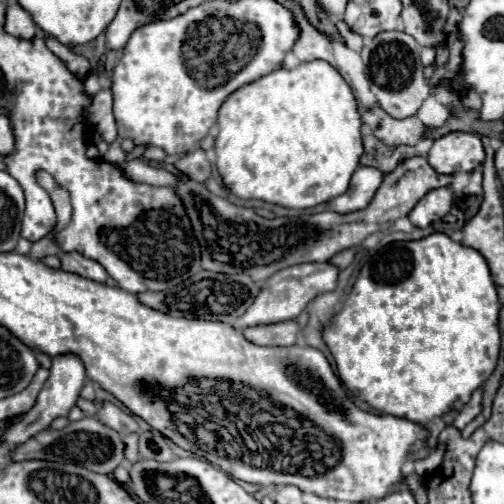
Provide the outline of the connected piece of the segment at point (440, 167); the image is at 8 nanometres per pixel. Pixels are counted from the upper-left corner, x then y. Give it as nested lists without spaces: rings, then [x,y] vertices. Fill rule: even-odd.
[[[448,133],[434,141],[428,163],[438,171],[452,175],[456,171],[472,173],[478,165],[482,165],[486,153],[482,141],[476,133]]]

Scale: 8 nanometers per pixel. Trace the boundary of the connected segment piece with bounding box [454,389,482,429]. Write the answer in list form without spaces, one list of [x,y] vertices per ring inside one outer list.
[[[476,389],[476,393],[472,393],[472,397],[470,397],[470,401],[460,409],[460,413],[456,415],[456,419],[454,419],[454,425],[458,427],[458,429],[464,429],[466,427],[466,423],[470,423],[480,411],[482,411],[482,391],[480,389]]]

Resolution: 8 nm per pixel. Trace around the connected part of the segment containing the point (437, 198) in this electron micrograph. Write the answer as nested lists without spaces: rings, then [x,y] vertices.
[[[440,187],[440,189],[434,189],[430,193],[426,193],[418,203],[416,207],[410,211],[410,221],[412,225],[416,227],[428,227],[432,225],[434,221],[442,219],[450,207],[452,207],[452,201],[454,201],[454,193],[452,193],[452,187]]]

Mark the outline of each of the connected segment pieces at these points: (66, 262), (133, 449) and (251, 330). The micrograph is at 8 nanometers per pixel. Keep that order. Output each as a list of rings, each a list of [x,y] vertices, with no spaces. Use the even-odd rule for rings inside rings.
[[[60,253],[58,257],[62,261],[62,269],[68,273],[76,273],[80,277],[86,277],[86,279],[92,279],[98,283],[104,283],[108,277],[106,269],[98,261],[86,259],[80,253]]]
[[[130,433],[124,437],[124,443],[126,443],[126,459],[128,461],[136,461],[138,459],[138,435],[136,433]]]
[[[282,321],[276,325],[258,325],[244,329],[244,337],[256,345],[280,345],[288,347],[296,343],[300,327],[296,321]]]

